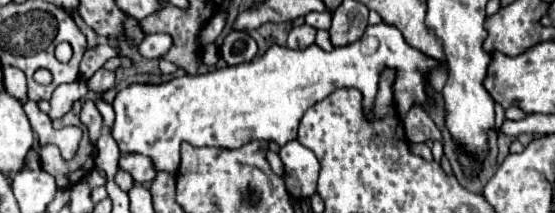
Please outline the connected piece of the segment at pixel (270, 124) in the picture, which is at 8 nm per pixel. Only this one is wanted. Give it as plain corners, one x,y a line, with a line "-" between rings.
369,25
363,39
365,37
377,39
379,47
373,53
363,51
361,39
345,47
335,47
329,53
317,45
303,51
271,45
265,55
235,67
217,69
205,75
183,75
161,85
133,83
121,89
113,101
113,139
121,153
147,155
153,159
157,171
175,173
179,167
181,141
189,141
197,147
211,145
237,149
253,139
263,139
283,147
297,137
303,113
339,87
359,89
363,93
363,109
371,115
379,75
385,67
397,71
393,91
399,117
405,117
413,105
427,103
425,75
437,67
437,61
407,45
401,31
393,25

